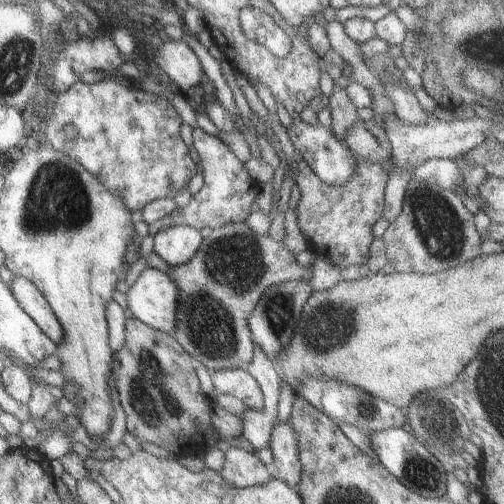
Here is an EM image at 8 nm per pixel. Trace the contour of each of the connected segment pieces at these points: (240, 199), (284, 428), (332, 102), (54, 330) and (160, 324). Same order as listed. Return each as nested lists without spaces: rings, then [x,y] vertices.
[[[199,127],[192,128],[192,146],[199,156],[202,174],[201,188],[181,208],[175,207],[169,215],[148,224],[148,234],[153,236],[159,229],[169,225],[187,225],[194,229],[208,226],[211,229],[225,223],[245,222],[250,216],[249,207],[257,198],[257,183],[249,177],[244,163],[237,160],[219,137],[206,134]]]
[[[275,421],[270,430],[268,447],[272,454],[270,469],[275,478],[295,487],[300,481],[300,460],[295,435],[287,421]]]
[[[338,87],[332,88],[328,96],[327,108],[330,110],[330,131],[343,142],[347,129],[358,120],[355,106],[346,97],[345,91]]]
[[[13,277],[10,284],[13,298],[18,302],[19,308],[31,318],[47,338],[50,338],[56,345],[62,337],[62,330],[55,315],[51,312],[44,296],[37,290],[37,287],[26,278]]]
[[[146,266],[127,292],[119,297],[133,317],[155,330],[173,335],[178,290],[167,273]]]

